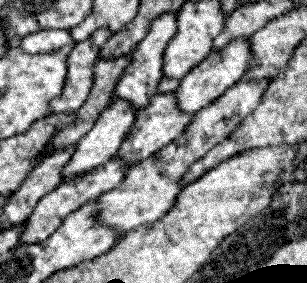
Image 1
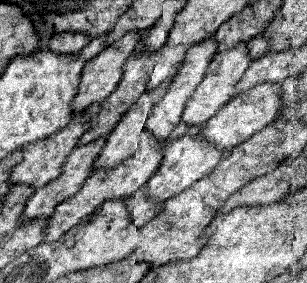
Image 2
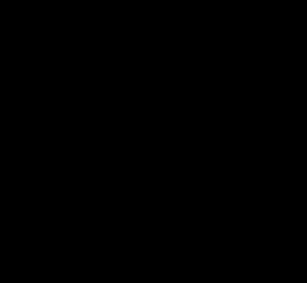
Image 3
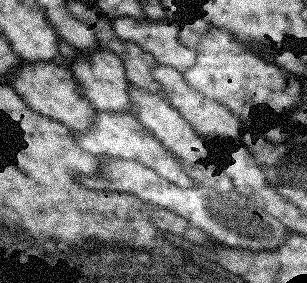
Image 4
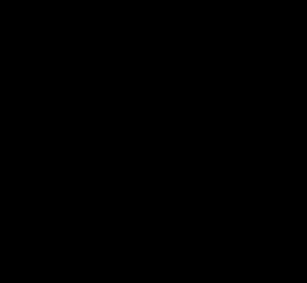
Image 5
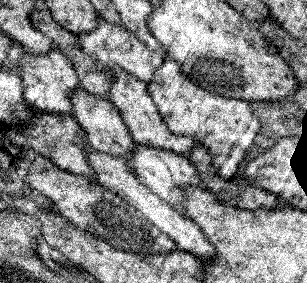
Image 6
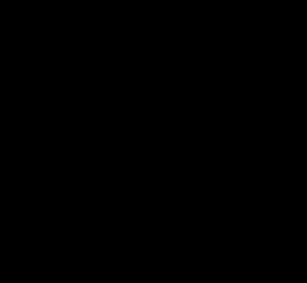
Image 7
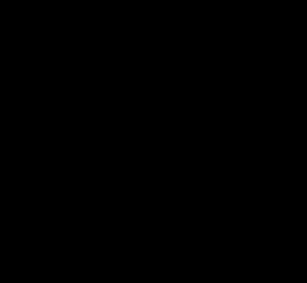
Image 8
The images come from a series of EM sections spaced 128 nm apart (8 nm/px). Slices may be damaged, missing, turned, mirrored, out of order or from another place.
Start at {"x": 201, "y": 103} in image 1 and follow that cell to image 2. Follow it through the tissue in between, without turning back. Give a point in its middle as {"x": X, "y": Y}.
{"x": 247, "y": 113}

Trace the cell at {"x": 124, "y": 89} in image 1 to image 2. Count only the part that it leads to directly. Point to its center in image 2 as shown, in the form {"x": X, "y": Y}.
{"x": 167, "y": 114}

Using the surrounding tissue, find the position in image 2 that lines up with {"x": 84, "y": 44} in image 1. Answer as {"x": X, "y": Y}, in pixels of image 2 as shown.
{"x": 99, "y": 56}

